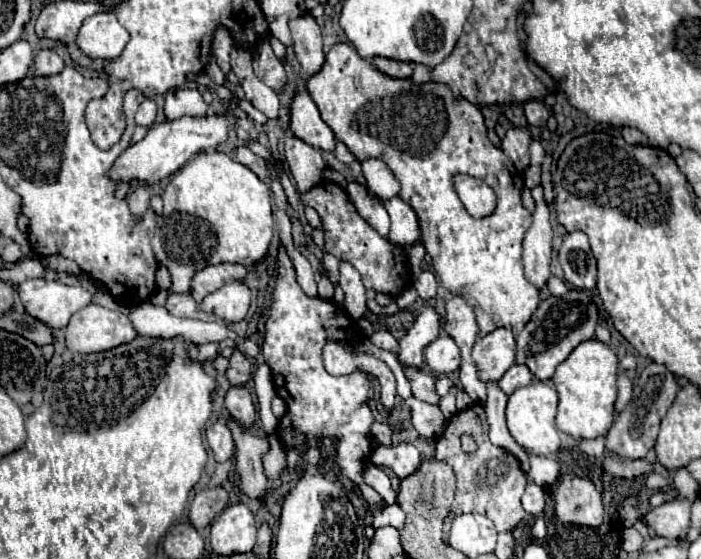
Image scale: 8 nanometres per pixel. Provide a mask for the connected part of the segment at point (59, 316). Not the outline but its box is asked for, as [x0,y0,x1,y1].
[18,279,90,329]

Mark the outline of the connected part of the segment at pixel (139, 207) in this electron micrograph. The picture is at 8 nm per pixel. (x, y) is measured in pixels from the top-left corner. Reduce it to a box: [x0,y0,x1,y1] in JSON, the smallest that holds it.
[128,183,150,215]

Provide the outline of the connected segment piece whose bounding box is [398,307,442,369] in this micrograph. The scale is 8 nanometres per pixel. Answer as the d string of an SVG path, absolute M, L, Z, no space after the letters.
M426 307L414 325L408 329L408 333L400 339L400 361L406 361L408 365L414 365L416 369L422 367L422 353L424 349L438 339L442 331L442 317L434 307Z

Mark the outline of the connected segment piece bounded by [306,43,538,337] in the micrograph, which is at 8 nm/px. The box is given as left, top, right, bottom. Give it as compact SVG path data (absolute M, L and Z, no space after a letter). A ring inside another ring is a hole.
M338 43L326 53L322 69L306 81L306 89L312 101L316 103L324 123L334 131L336 139L344 143L358 161L378 157L394 171L402 187L400 197L418 215L422 243L426 247L426 253L432 257L436 277L452 295L460 295L474 309L480 325L478 337L484 337L486 333L498 327L512 329L514 335L520 335L524 325L532 319L538 309L538 289L534 289L522 273L522 241L532 225L532 215L522 207L520 201L520 193L524 187L522 175L516 171L514 163L502 153L502 149L494 147L488 141L480 109L468 103L466 99L454 99L450 89L442 83L430 81L424 85L416 85L410 79L392 81L390 77L382 77L382 73L378 73L370 65L370 61L362 59L356 49L348 43ZM456 171L480 177L486 185L494 189L498 205L490 217L474 219L466 213L452 185L452 177Z

